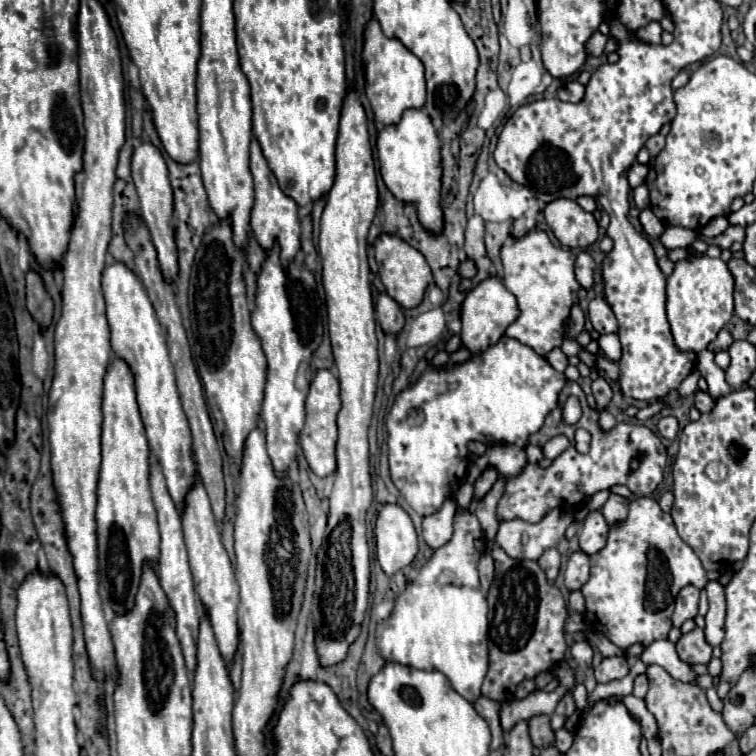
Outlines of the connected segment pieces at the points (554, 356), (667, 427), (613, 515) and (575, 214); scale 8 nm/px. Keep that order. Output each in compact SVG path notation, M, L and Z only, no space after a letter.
M561 348L553 349L547 356L547 361L557 370L558 372L564 372L569 365L568 357L563 353Z
M663 416L663 418L659 420L657 428L659 428L659 432L661 432L661 436L663 436L663 438L673 440L673 438L677 436L679 424L677 424L677 418L675 418L675 416Z
M611 494L611 496L607 498L607 504L603 504L601 510L603 510L605 520L613 526L613 524L617 524L617 522L621 522L621 520L627 518L629 500L623 498L623 496L619 496L619 494Z
M559 198L545 206L543 216L555 238L569 248L587 248L597 240L597 222L593 214L583 212L575 200Z

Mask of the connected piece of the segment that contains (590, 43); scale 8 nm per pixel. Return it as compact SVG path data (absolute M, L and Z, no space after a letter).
M595 32L591 36L591 40L587 40L587 54L589 56L601 56L607 44L607 36L603 36L601 32Z

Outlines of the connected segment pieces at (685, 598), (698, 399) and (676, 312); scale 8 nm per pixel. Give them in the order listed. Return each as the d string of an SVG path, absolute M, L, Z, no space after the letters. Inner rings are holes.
M685 586L677 600L675 600L675 612L673 612L673 626L679 628L687 618L697 616L697 602L699 602L699 588L695 586Z
M703 390L695 392L695 408L699 412L711 412L713 406L715 406L715 400L707 392L703 392Z
M701 254L695 260L681 260L675 264L673 274L667 278L667 320L671 324L671 334L679 350L699 354L709 346L711 340L715 340L717 332L731 320L731 316L733 316L733 276L721 258L709 258Z

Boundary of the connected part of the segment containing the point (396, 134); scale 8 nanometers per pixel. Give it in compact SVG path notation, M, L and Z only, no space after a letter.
M405 110L403 118L393 124L393 126L385 126L379 136L377 136L377 156L379 156L379 172L381 178L387 186L387 190L399 200L399 202L407 202L415 206L415 212L419 216L419 224L423 224L423 228L427 228L431 234L439 236L439 232L443 230L443 210L441 210L441 176L443 176L443 168L441 168L441 144L439 144L439 136L431 124L431 118L423 112L423 110Z

